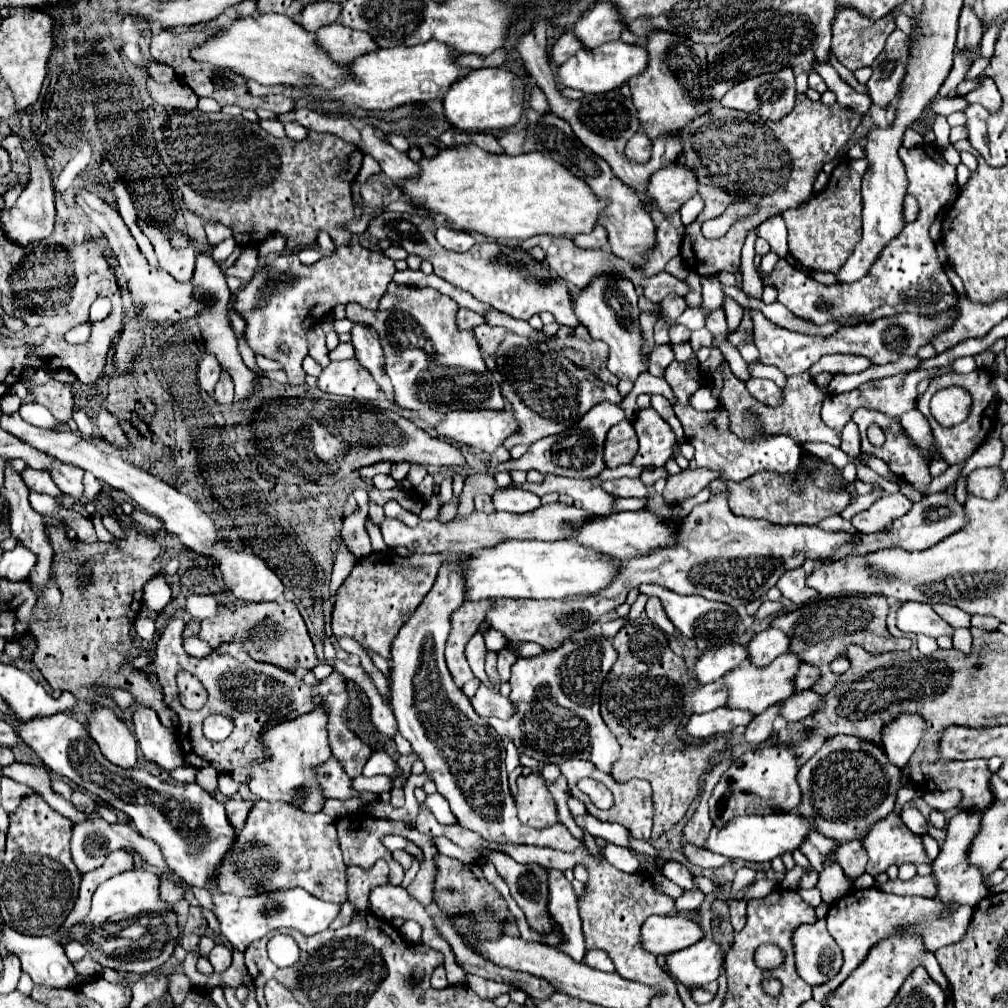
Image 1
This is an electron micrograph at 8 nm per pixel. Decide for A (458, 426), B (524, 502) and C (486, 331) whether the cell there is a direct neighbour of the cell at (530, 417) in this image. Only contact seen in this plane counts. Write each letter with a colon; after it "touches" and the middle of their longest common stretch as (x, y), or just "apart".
A: touches (517, 423)
B: apart
C: touches (500, 343)

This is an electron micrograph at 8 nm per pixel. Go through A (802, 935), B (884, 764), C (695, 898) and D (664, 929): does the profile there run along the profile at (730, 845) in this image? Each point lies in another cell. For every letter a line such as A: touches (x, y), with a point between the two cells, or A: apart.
A: apart
B: touches (807, 817)
C: apart
D: apart

